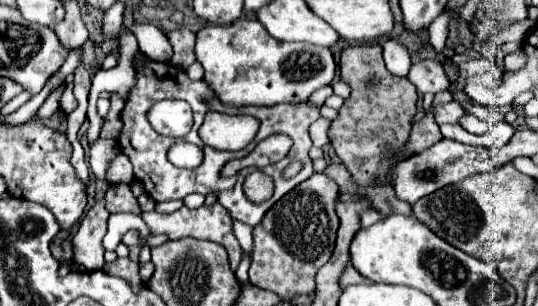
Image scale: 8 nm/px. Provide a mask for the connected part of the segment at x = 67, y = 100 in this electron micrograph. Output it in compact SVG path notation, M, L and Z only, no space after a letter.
M67 75L65 83L67 83L67 89L65 89L63 97L61 97L61 107L63 107L67 113L71 113L71 111L75 111L75 107L77 107L77 99L75 99L75 95L73 95L73 75Z

